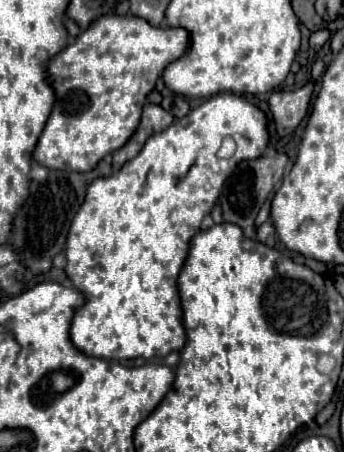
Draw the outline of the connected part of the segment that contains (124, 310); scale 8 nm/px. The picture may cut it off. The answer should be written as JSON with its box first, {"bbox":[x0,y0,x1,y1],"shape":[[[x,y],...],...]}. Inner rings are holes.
{"bbox":[65,93,269,360],"shape":[[[217,93],[217,95],[209,97],[207,101],[203,101],[199,107],[191,109],[183,119],[177,119],[165,131],[159,131],[157,135],[151,135],[145,141],[143,149],[137,153],[137,157],[133,157],[131,161],[127,161],[119,169],[117,175],[95,179],[87,187],[85,203],[81,203],[77,215],[73,217],[73,223],[71,223],[69,235],[67,235],[67,243],[65,243],[65,257],[67,257],[65,273],[73,281],[73,285],[83,293],[83,297],[87,299],[83,303],[83,307],[75,311],[73,321],[71,321],[71,329],[69,329],[69,337],[71,337],[71,343],[75,345],[75,349],[79,349],[81,353],[85,353],[89,357],[99,357],[99,359],[135,359],[142,357],[146,360],[150,360],[151,357],[165,357],[171,351],[181,351],[181,347],[185,345],[185,329],[183,329],[183,323],[181,323],[181,303],[179,303],[179,295],[177,295],[177,275],[179,275],[179,271],[181,271],[181,267],[185,263],[185,257],[187,257],[187,251],[189,251],[189,241],[199,231],[199,225],[201,225],[203,217],[217,203],[221,187],[223,187],[225,179],[233,173],[235,165],[241,159],[255,159],[255,157],[259,157],[263,153],[263,149],[267,147],[267,143],[269,143],[269,133],[267,133],[267,119],[265,119],[263,111],[259,111],[249,101],[245,101],[243,97],[237,97],[233,93]],[[227,135],[235,139],[237,151],[229,159],[219,159],[217,157],[217,149],[221,147],[221,141]]]}

